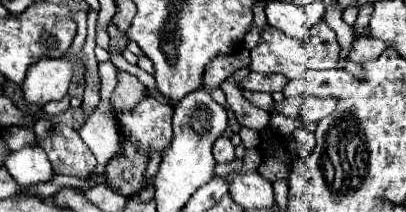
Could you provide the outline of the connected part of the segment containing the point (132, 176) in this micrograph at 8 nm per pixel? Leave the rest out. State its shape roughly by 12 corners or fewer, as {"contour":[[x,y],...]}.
{"contour":[[122,140],[124,156],[108,162],[104,176],[122,196],[146,186],[148,158]]}

